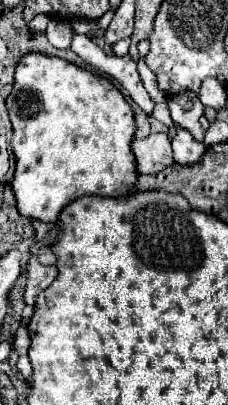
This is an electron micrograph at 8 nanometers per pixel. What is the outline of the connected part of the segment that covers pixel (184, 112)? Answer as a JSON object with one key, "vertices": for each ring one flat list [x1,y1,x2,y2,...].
{"vertices":[[187,90,187,92,181,92,181,94,169,96,167,102,169,102,173,122,179,124,181,128,189,130,197,142,203,142,205,132,199,124,199,116,203,114,203,104,199,102,197,94,191,94]]}

